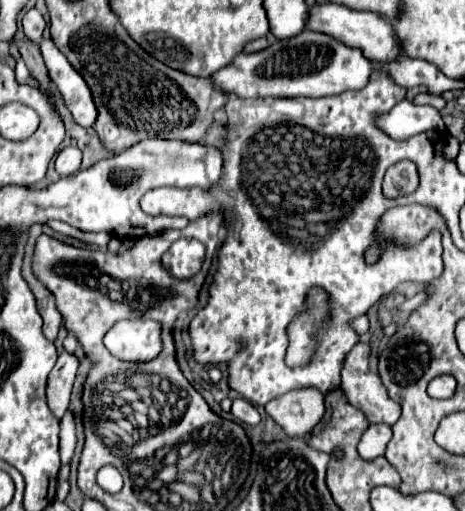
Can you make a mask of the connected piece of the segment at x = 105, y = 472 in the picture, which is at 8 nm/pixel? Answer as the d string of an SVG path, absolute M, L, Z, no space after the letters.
M109 465L109 467L103 467L97 473L97 483L109 493L117 493L123 487L123 477L121 477L121 473L115 467Z

